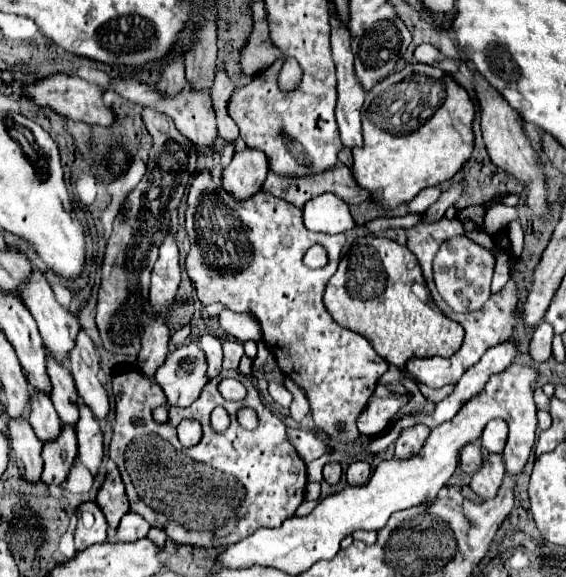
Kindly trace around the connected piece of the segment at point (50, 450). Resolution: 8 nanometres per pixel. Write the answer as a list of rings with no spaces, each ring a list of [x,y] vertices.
[[[63,423],[59,437],[43,443],[41,457],[43,457],[41,481],[51,487],[53,485],[59,487],[65,481],[65,477],[77,457],[77,439],[75,439],[73,427]]]

